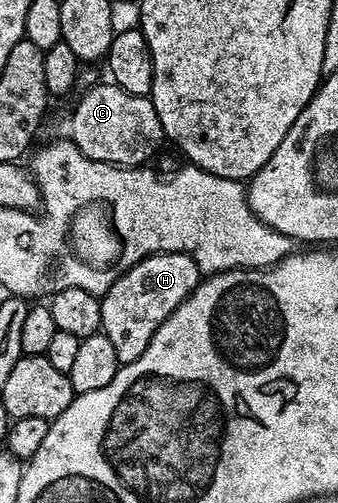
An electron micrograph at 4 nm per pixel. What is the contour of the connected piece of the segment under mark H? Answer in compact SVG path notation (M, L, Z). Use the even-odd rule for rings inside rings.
M157 252L155 256L145 256L114 279L112 286L100 298L102 301L100 332L108 338L108 342L112 342L119 365L136 362L136 358L140 358L140 354L148 350L148 342L152 342L152 334L156 334L156 330L160 330L160 326L174 313L176 306L180 306L180 302L184 302L190 297L192 290L196 290L199 279L200 273L196 262L188 254L179 252Z

